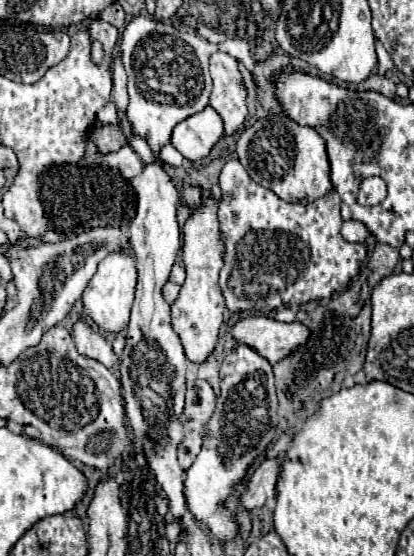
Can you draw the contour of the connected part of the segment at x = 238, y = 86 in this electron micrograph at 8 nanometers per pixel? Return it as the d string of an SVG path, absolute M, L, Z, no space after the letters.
M215 52L211 56L211 78L213 92L209 104L223 118L225 134L233 134L247 116L247 90L243 88L237 60L225 52Z

